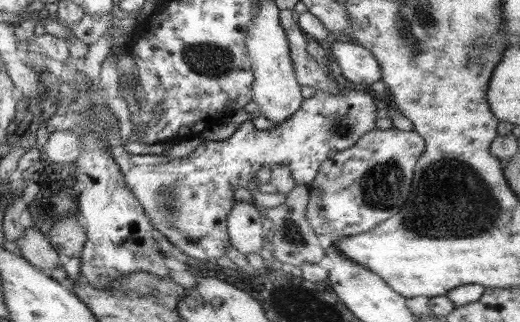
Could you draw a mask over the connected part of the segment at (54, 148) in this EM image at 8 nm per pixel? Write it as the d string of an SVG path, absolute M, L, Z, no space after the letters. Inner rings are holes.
M78 130L54 131L43 145L44 153L51 163L72 163L80 154Z

